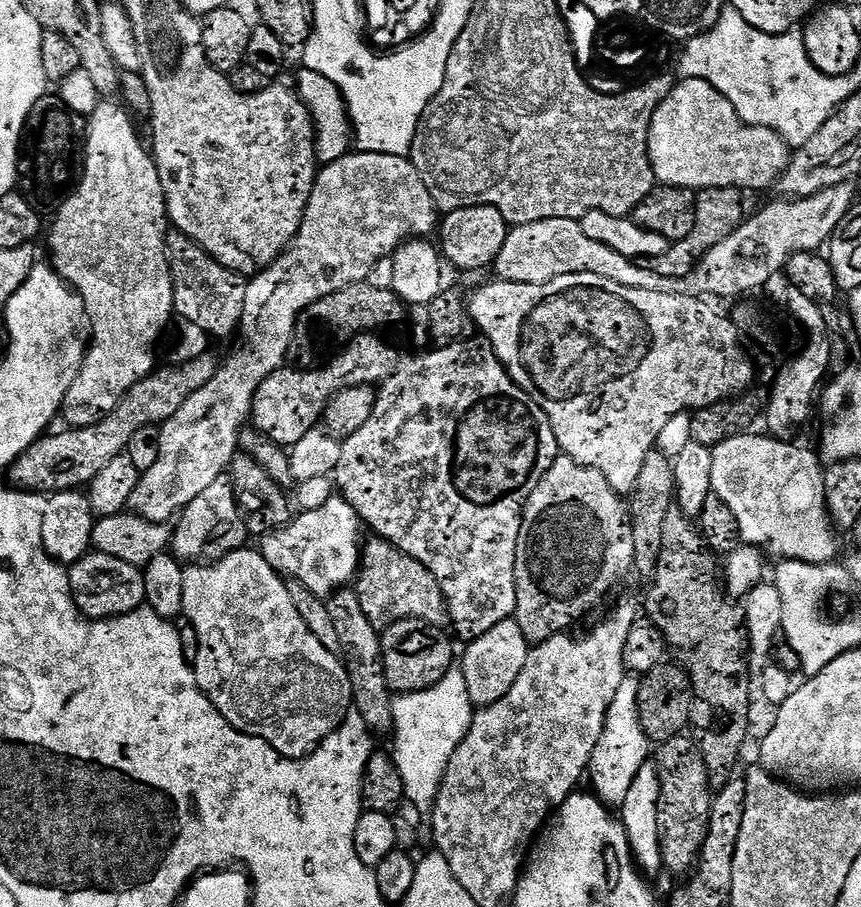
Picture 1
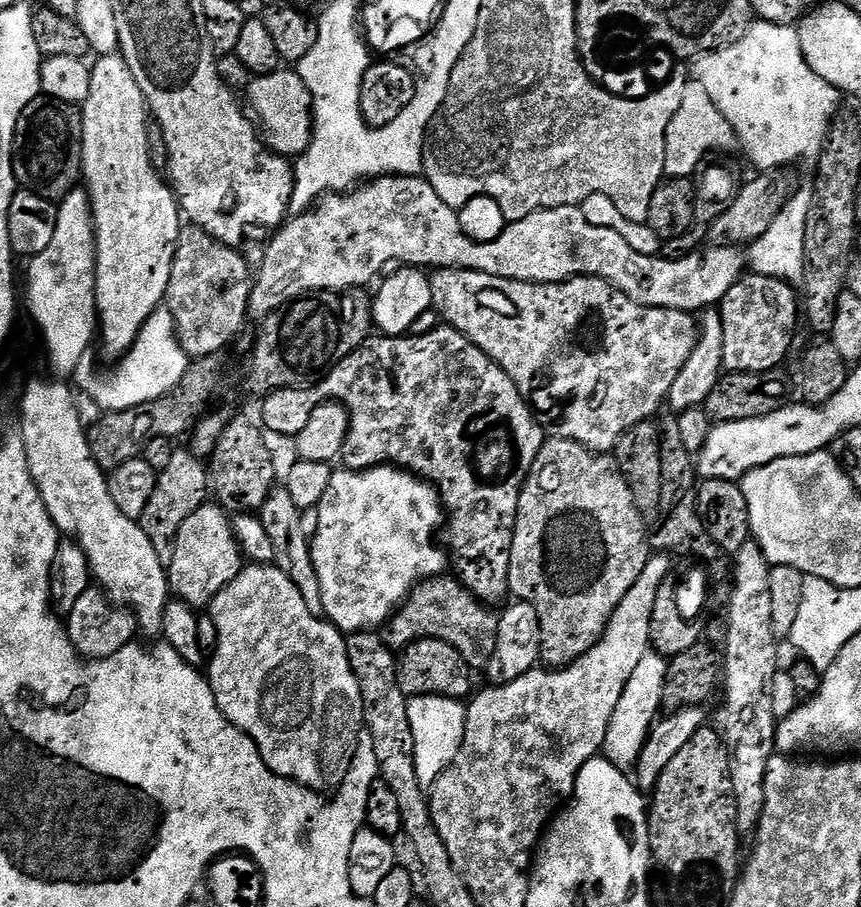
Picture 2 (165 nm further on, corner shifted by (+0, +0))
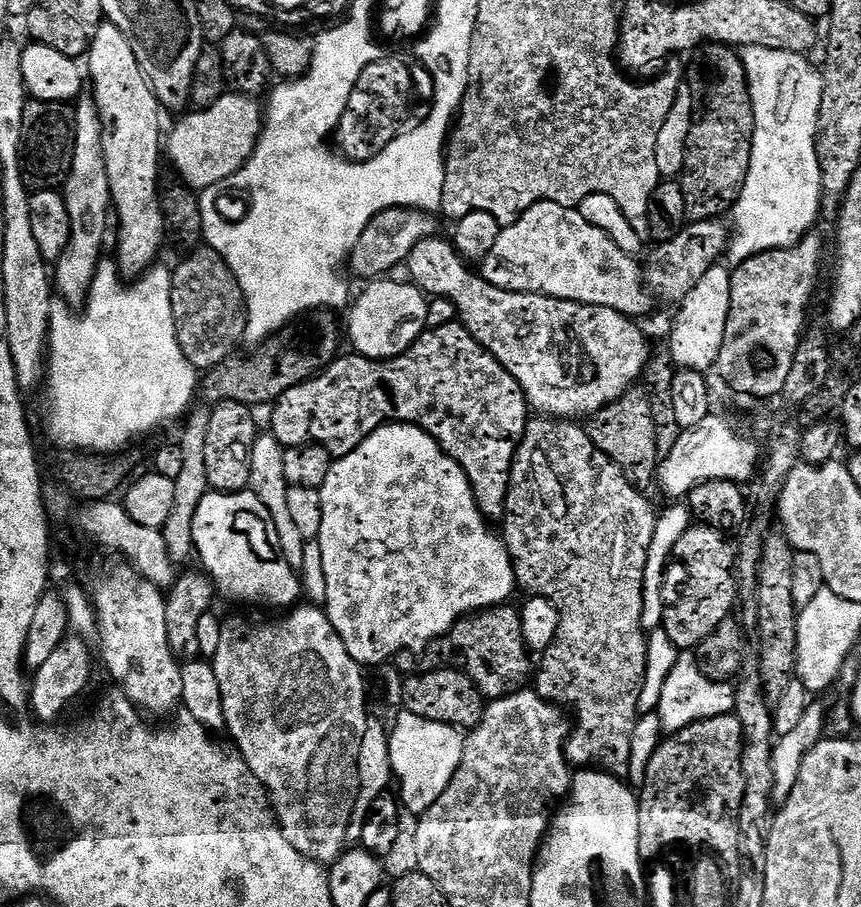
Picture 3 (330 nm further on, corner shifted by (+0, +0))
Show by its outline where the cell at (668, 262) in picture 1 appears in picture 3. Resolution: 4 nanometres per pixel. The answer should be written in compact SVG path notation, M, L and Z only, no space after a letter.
M709 44L702 55L712 67L712 89L708 92L708 109L704 117L693 123L688 135L684 170L678 177L682 198L686 198L686 214L691 222L719 220L731 213L750 170L756 129L743 55L727 44Z

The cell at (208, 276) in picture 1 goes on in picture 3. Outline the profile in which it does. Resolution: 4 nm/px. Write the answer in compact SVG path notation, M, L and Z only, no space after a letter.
M201 246L185 255L180 265L175 265L172 273L172 309L174 310L174 330L182 354L197 370L212 369L237 351L236 343L244 340L244 331L248 321L248 304L244 300L244 291L234 278L234 274L213 248Z

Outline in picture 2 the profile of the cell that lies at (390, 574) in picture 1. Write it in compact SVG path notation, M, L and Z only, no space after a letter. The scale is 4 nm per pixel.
M445 574L423 580L412 589L404 603L393 612L386 625L388 633L383 633L382 639L394 654L403 652L415 640L441 640L462 654L469 669L484 670L490 662L490 654L494 654L499 625L497 613L489 605L482 603L459 579Z

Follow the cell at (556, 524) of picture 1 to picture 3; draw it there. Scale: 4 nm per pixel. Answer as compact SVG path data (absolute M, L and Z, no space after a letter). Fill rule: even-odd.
M537 415L535 418L529 419L528 425L524 428L524 434L517 443L516 452L512 456L512 469L508 475L508 493L506 494L502 517L502 525L504 524L502 539L512 559L512 569L516 575L517 585L521 589L525 588L528 594L532 596L546 598L556 607L560 615L558 618L558 634L554 634L554 642L550 642L548 649L539 657L538 667L534 672L534 690L543 700L548 700L557 706L563 706L574 717L574 727L571 729L568 741L564 743L564 757L567 758L569 765L576 770L607 772L608 775L617 778L624 778L628 775L631 736L634 734L637 719L641 715L639 692L642 690L647 668L648 636L642 626L644 571L648 561L650 542L656 533L658 512L657 509L652 509L651 502L644 495L645 493L641 489L635 488L624 477L624 471L605 452L598 450L598 446L594 446L594 442L588 437L587 431L579 423ZM530 494L540 494L540 500L546 506L544 508L530 508L530 502L528 502ZM524 530L530 530L530 537L526 540L527 544L530 545L530 557L524 554Z

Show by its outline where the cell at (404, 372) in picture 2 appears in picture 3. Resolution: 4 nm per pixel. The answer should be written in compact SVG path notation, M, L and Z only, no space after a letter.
M459 322L425 330L412 347L389 360L370 360L362 355L349 355L341 355L323 372L304 384L286 390L275 400L270 408L270 432L277 442L284 448L322 444L331 456L339 458L350 454L371 432L386 424L417 425L425 432L432 433L441 450L454 458L458 466L462 466L480 513L489 521L499 521L504 514L512 456L530 419L530 405L524 399L524 391L516 379Z

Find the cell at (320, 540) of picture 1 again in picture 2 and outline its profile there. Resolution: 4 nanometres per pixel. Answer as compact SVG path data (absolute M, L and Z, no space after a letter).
M395 466L333 471L330 478L330 486L326 486L326 494L322 494L320 503L314 509L314 515L316 515L316 533L314 531L311 533L310 543L312 545L314 570L318 570L318 586L322 586L324 616L345 634L376 630L379 629L379 624L380 627L387 625L388 621L392 619L393 612L404 603L405 598L410 595L416 585L423 582L423 580L432 579L433 576L445 575L446 569L449 567L450 560L446 555L445 549L441 545L439 548L432 541L436 536L436 531L439 528L441 531L442 521L446 516L440 503L440 493L427 480L421 480L420 477L412 475L411 472L405 472Z

